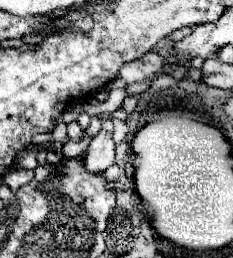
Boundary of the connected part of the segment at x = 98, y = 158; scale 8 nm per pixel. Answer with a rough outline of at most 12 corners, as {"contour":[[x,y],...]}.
{"contour":[[114,122],[102,130],[86,150],[86,166],[104,172],[114,162]]}

